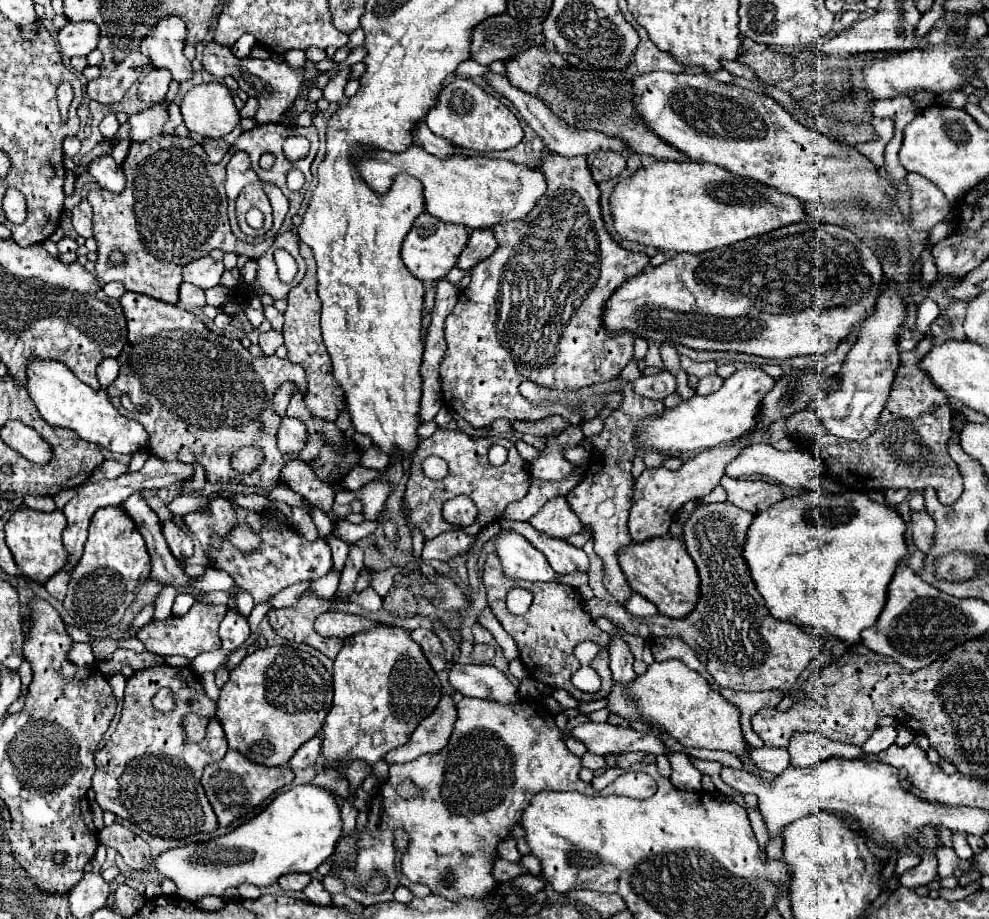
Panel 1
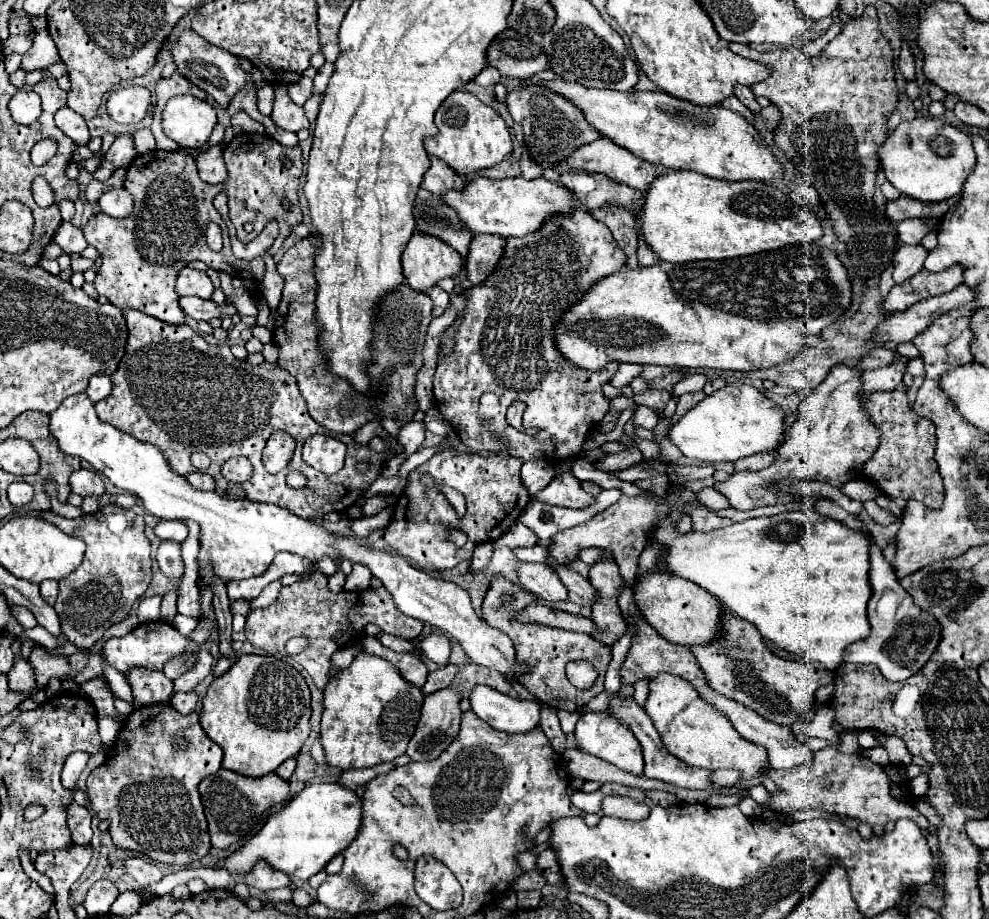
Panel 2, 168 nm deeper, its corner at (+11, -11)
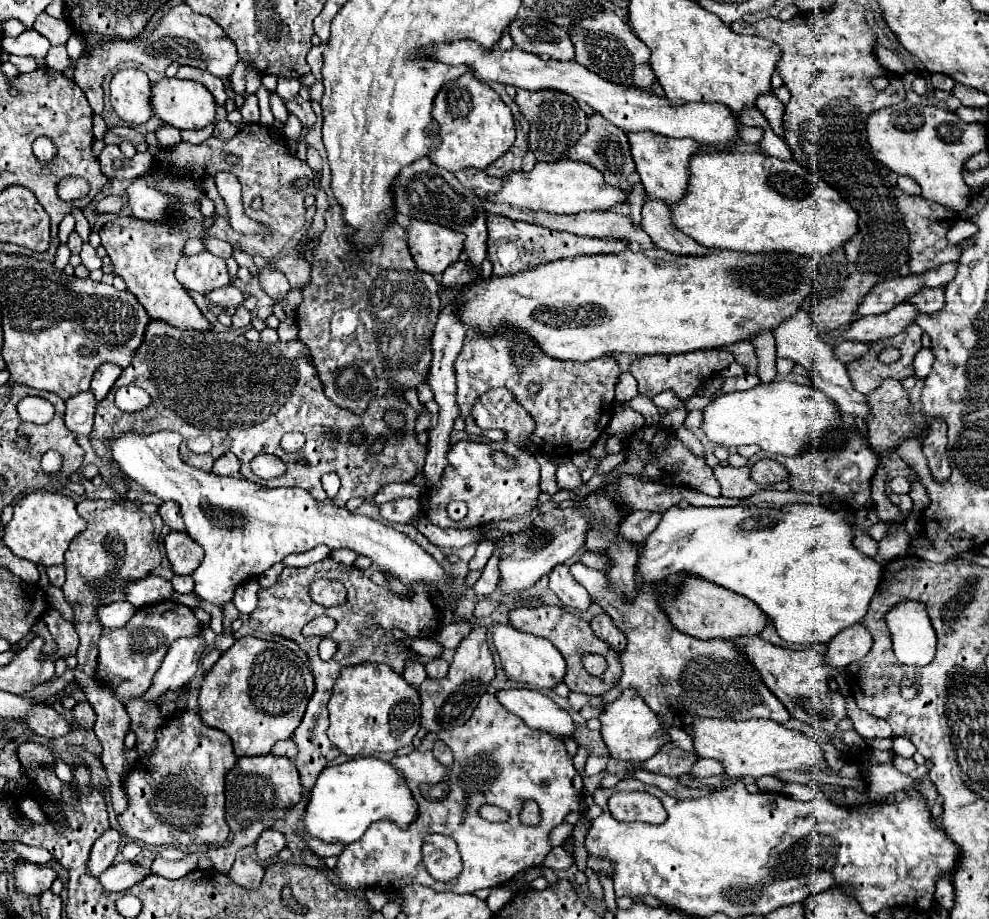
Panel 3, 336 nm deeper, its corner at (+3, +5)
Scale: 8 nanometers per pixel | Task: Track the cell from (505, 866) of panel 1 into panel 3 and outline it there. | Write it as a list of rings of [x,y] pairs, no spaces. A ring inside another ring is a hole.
[[[555,846],[551,850],[551,854],[545,858],[543,866],[551,868],[551,870],[567,870],[573,866],[573,862],[575,862],[573,854],[569,850],[565,850],[565,846]]]

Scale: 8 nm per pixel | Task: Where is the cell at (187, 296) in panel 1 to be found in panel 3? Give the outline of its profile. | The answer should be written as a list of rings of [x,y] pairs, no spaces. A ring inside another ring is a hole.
[[[223,286],[223,288],[217,288],[217,290],[209,292],[207,296],[209,296],[209,300],[211,300],[213,304],[223,306],[223,308],[237,308],[237,306],[245,300],[243,292],[237,290],[235,286]]]

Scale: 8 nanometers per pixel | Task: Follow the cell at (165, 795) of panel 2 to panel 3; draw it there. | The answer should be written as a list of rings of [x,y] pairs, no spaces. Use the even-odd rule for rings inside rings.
[[[183,712],[177,718],[165,720],[165,726],[157,732],[157,750],[151,758],[139,760],[135,770],[125,780],[129,794],[129,808],[119,816],[121,832],[131,840],[147,842],[153,846],[219,846],[231,830],[225,820],[225,776],[235,768],[237,756],[233,752],[231,738],[201,722],[199,714]]]

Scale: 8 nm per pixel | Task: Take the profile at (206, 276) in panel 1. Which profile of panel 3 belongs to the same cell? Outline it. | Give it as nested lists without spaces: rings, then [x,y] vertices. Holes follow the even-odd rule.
[[[207,250],[193,256],[181,256],[177,262],[175,276],[185,290],[195,290],[199,294],[207,294],[215,288],[231,284],[225,260],[213,256]]]

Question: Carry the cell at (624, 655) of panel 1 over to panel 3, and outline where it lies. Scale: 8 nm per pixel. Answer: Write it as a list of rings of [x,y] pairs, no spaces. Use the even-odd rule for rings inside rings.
[[[671,742],[665,744],[655,756],[651,756],[649,760],[641,762],[641,770],[653,772],[653,774],[663,774],[663,776],[671,776],[677,778],[681,774],[687,774],[689,768],[697,762],[695,754],[689,754],[685,750],[679,750],[677,746],[673,746]]]

